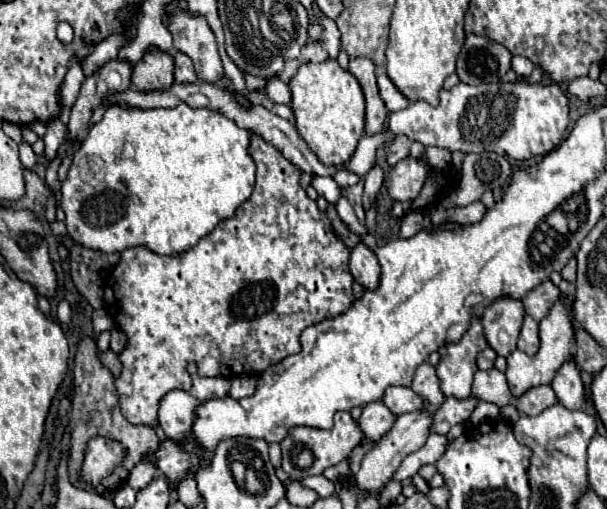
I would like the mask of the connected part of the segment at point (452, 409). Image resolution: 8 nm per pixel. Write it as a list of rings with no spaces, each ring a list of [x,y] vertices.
[[[448,397],[432,415],[432,433],[448,433],[450,427],[468,421],[470,413],[476,407],[476,397],[470,397],[466,401],[458,401],[454,397]]]

